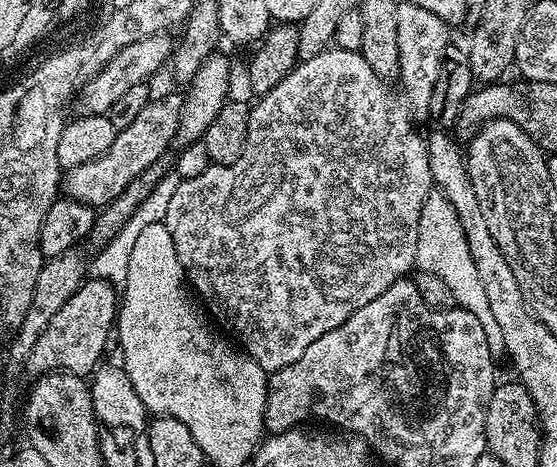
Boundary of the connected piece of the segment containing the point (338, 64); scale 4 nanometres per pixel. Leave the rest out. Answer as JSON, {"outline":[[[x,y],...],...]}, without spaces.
{"outline":[[[327,48],[315,56],[298,61],[293,70],[270,91],[260,95],[256,99],[257,106],[255,102],[250,109],[247,144],[239,160],[229,166],[210,164],[203,176],[181,180],[167,205],[165,227],[167,232],[171,232],[171,240],[175,240],[177,259],[185,269],[188,285],[195,291],[212,321],[244,353],[256,360],[259,368],[267,372],[287,368],[287,364],[295,364],[295,360],[299,360],[299,356],[303,356],[303,352],[307,352],[307,347],[315,344],[319,336],[331,332],[331,328],[339,328],[339,324],[359,312],[363,304],[371,304],[375,296],[383,296],[383,292],[387,292],[391,284],[406,277],[414,269],[423,204],[434,189],[429,151],[426,143],[417,139],[411,123],[385,122],[385,97],[389,94],[385,86],[388,86],[386,79],[380,78],[375,68],[367,64],[360,50]]]}

